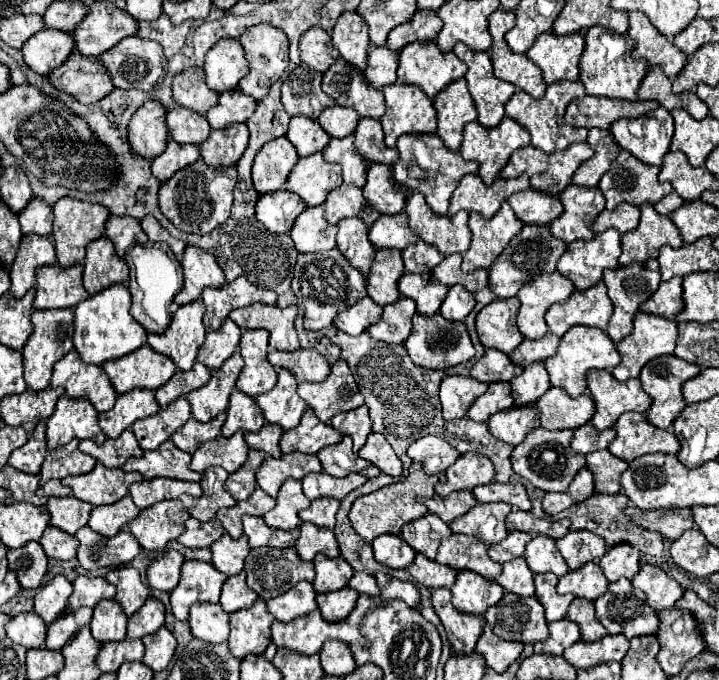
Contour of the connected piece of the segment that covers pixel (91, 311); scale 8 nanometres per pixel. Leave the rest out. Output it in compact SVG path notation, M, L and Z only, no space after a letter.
M113 284L95 296L79 302L75 306L75 350L81 354L85 364L103 364L113 358L121 358L125 354L135 352L143 344L147 344L147 330L131 316L129 312L131 296L127 284Z

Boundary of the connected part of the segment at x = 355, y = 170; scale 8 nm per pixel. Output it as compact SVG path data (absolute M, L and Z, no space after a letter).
M347 136L347 138L331 138L329 146L323 150L323 156L327 162L337 162L343 168L343 180L345 184L355 184L359 188L363 188L363 184L367 182L367 162L363 160L363 156L359 156L357 148L353 146L355 136Z

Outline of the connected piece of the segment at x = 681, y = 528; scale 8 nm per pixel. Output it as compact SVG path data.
M627 506L627 516L631 516L641 528L661 532L669 540L677 540L685 530L695 528L691 508L659 508L659 510L641 510L635 506Z

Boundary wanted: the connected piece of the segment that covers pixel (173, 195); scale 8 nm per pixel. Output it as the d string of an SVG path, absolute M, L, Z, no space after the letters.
M201 158L181 168L159 190L159 208L167 220L171 220L179 230L189 234L209 234L213 228L223 224L229 218L233 204L233 188L237 184L237 168L223 166L211 168Z

